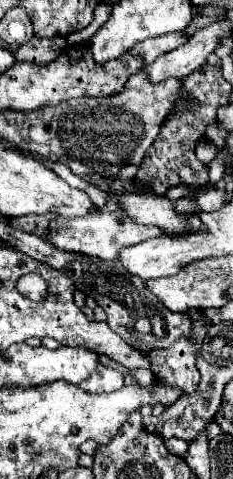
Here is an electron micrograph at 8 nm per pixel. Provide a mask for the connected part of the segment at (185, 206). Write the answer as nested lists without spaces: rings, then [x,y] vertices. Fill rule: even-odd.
[[[181,197],[175,201],[175,205],[177,205],[177,213],[201,213],[197,209],[197,201],[191,197]]]

